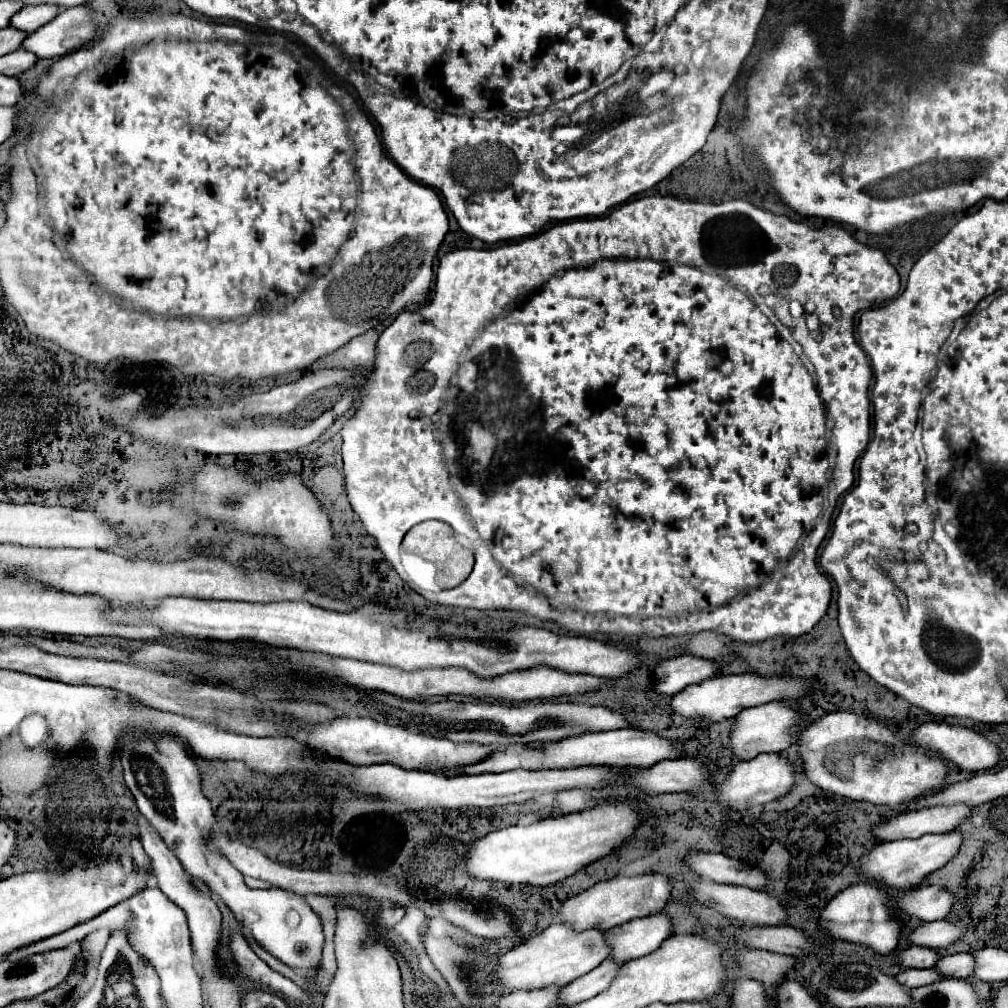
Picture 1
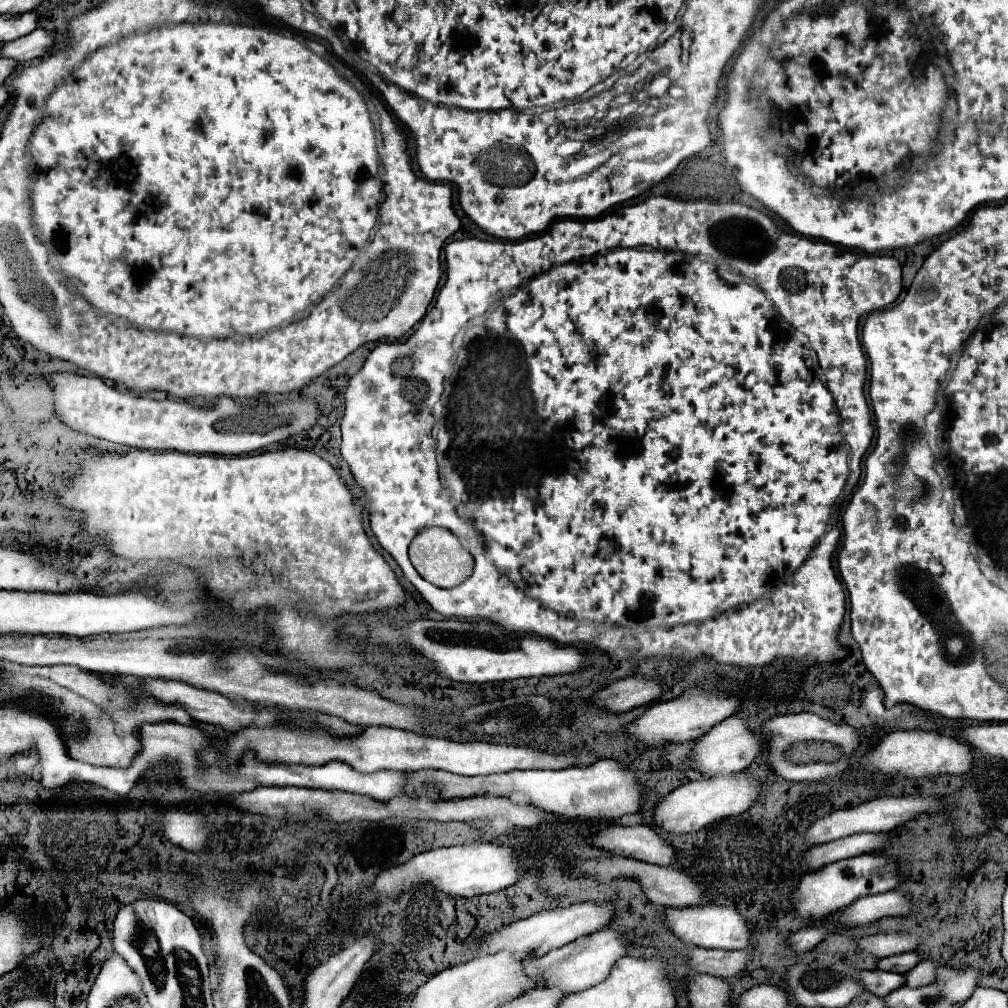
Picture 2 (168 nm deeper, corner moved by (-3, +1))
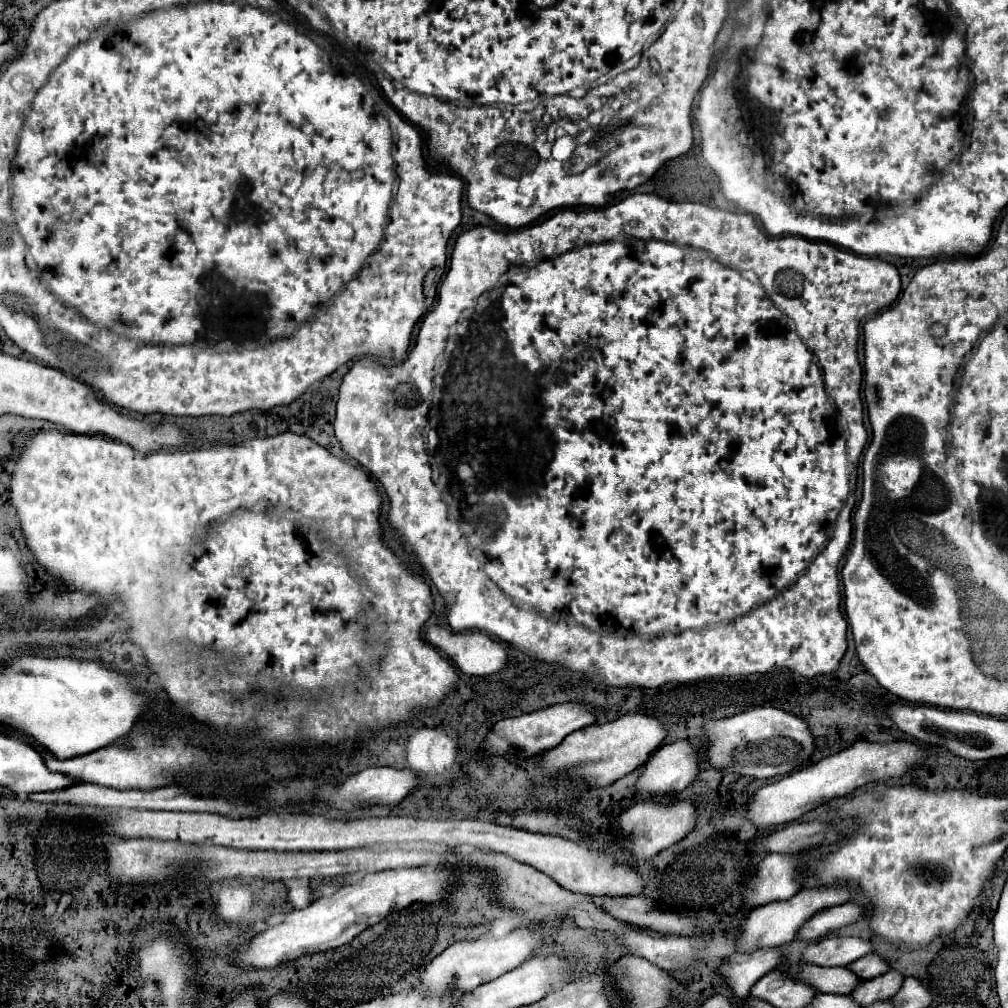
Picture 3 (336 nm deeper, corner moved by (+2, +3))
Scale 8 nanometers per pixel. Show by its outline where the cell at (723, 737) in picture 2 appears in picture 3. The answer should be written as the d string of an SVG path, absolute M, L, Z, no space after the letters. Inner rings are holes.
M682 739L662 745L652 753L636 787L650 793L678 793L692 785L698 779L698 773L698 747L688 739Z

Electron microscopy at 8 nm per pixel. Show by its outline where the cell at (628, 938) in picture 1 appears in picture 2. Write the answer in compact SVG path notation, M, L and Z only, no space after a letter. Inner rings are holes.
M601 929L601 931L593 933L593 935L579 937L571 945L553 949L543 957L535 957L531 961L525 961L525 975L533 977L533 979L539 979L537 987L565 989L567 995L569 993L579 993L579 991L587 989L589 985L601 983L609 975L613 963L619 957L625 955L625 951L627 951L627 941L617 931Z

